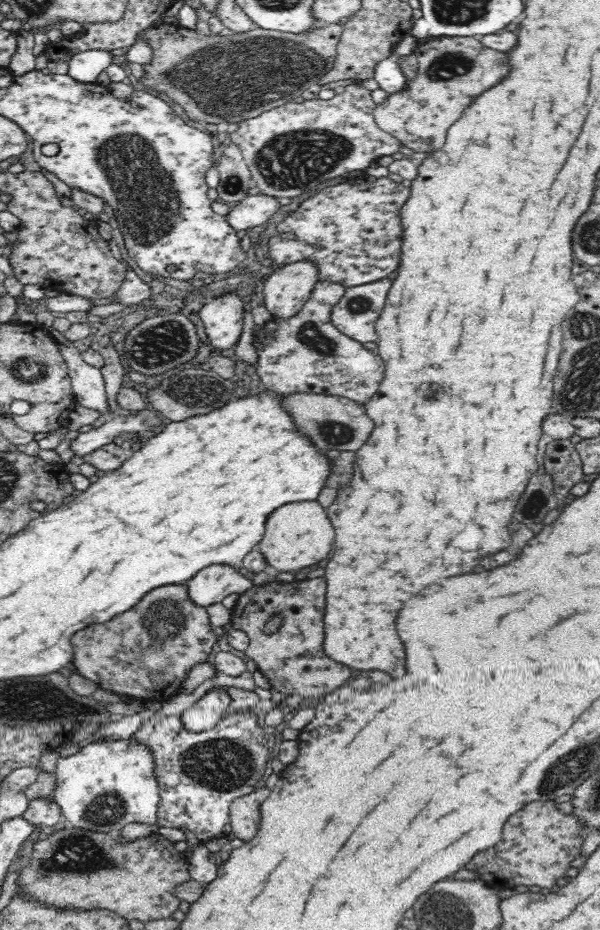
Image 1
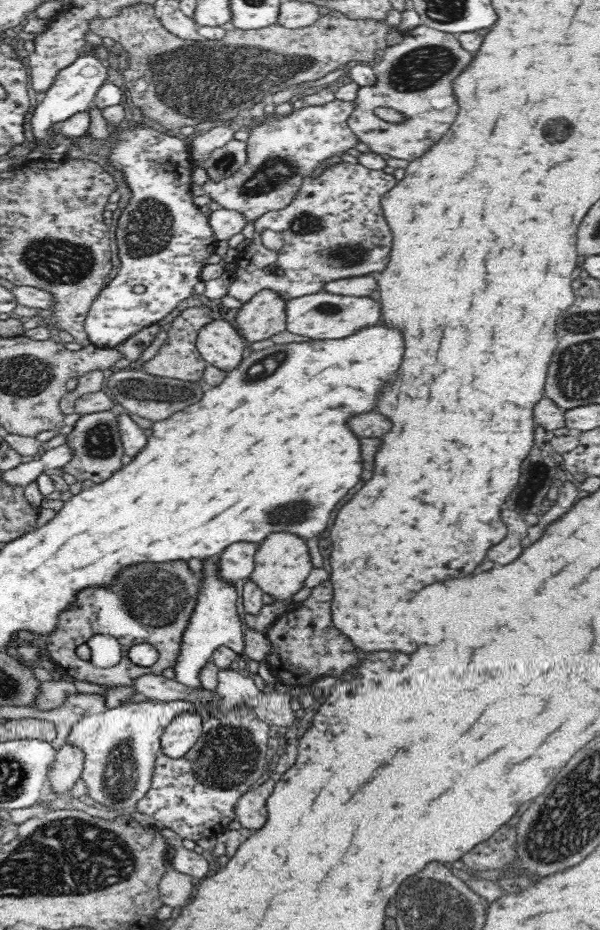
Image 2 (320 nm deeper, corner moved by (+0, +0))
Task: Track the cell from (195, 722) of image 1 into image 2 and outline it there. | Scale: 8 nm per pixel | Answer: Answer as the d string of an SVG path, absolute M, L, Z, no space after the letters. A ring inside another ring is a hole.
M180 713L162 732L160 754L172 759L184 756L202 736L203 723L198 713Z

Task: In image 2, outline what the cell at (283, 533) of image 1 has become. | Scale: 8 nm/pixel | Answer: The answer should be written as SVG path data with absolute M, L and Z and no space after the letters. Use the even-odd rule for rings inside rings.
M275 532L269 534L258 544L257 553L254 558L254 570L249 576L249 580L258 585L262 594L268 594L274 602L290 602L304 585L304 580L308 578L312 570L312 562L308 556L306 540L292 533Z

